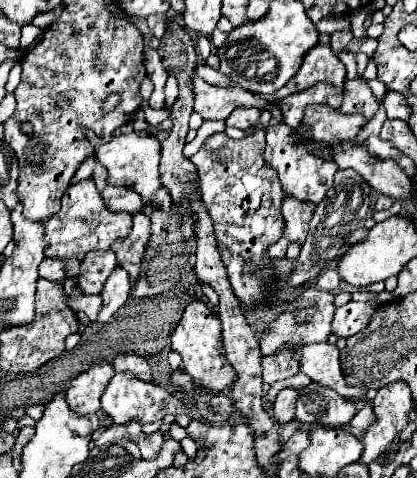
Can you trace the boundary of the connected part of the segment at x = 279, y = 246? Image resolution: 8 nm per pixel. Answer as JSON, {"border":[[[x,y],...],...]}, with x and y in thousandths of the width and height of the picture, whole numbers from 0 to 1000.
{"border":[[[683,410],[679,418],[683,481],[674,502],[640,523],[640,536],[650,536],[655,544],[683,540],[683,523],[698,506],[727,506],[741,485],[741,460],[751,452],[751,439],[755,439],[751,427],[717,427],[717,418],[698,418],[698,410]]]}

